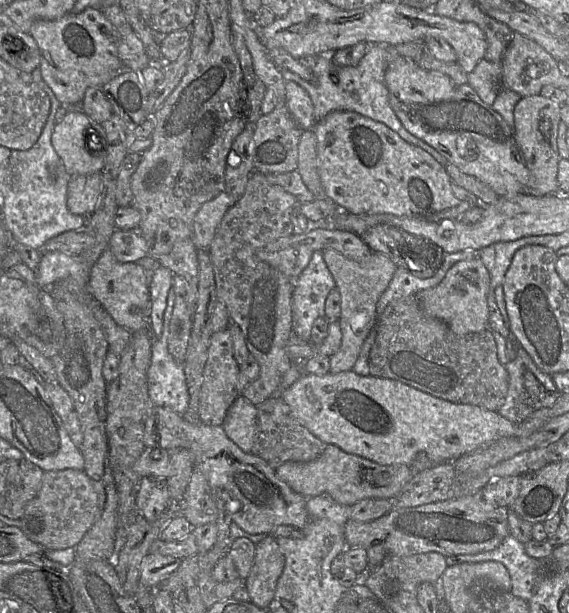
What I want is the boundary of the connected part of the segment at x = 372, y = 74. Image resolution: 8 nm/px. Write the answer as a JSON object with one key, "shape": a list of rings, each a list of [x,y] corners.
{"shape":[[[370,45],[367,54],[356,66],[338,67],[334,64],[332,56],[333,54],[328,54],[299,59],[303,65],[312,71],[314,81],[305,81],[297,74],[288,70],[281,70],[285,81],[296,82],[309,94],[314,106],[315,123],[321,121],[333,111],[358,113],[384,124],[396,132],[404,141],[423,149],[442,165],[444,169],[446,168],[448,161],[424,141],[409,133],[390,106],[389,92],[384,82],[384,75],[389,62],[395,57],[401,57],[393,50],[391,45]]]}

